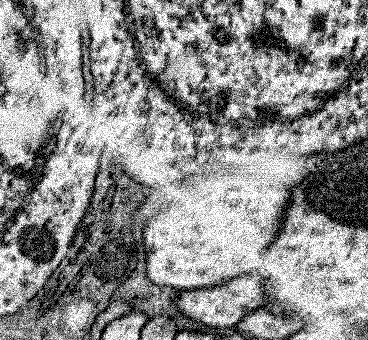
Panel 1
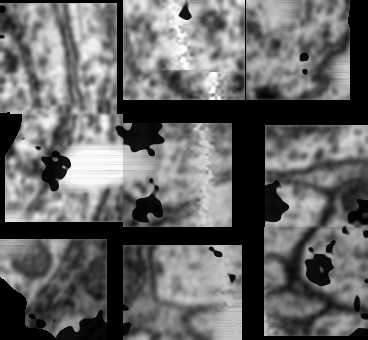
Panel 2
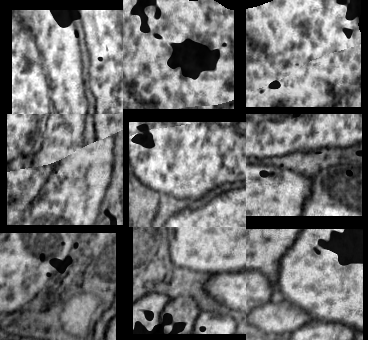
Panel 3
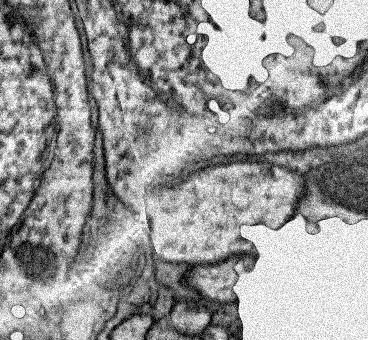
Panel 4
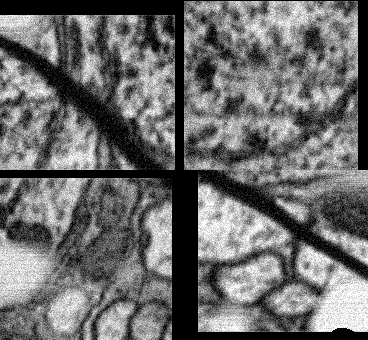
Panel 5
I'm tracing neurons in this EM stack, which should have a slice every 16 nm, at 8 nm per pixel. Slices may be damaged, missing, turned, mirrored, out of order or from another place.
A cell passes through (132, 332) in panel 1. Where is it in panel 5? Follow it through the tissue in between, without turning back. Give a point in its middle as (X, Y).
(112, 327)

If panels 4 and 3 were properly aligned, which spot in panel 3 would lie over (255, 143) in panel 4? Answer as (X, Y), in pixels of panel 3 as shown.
(265, 148)

